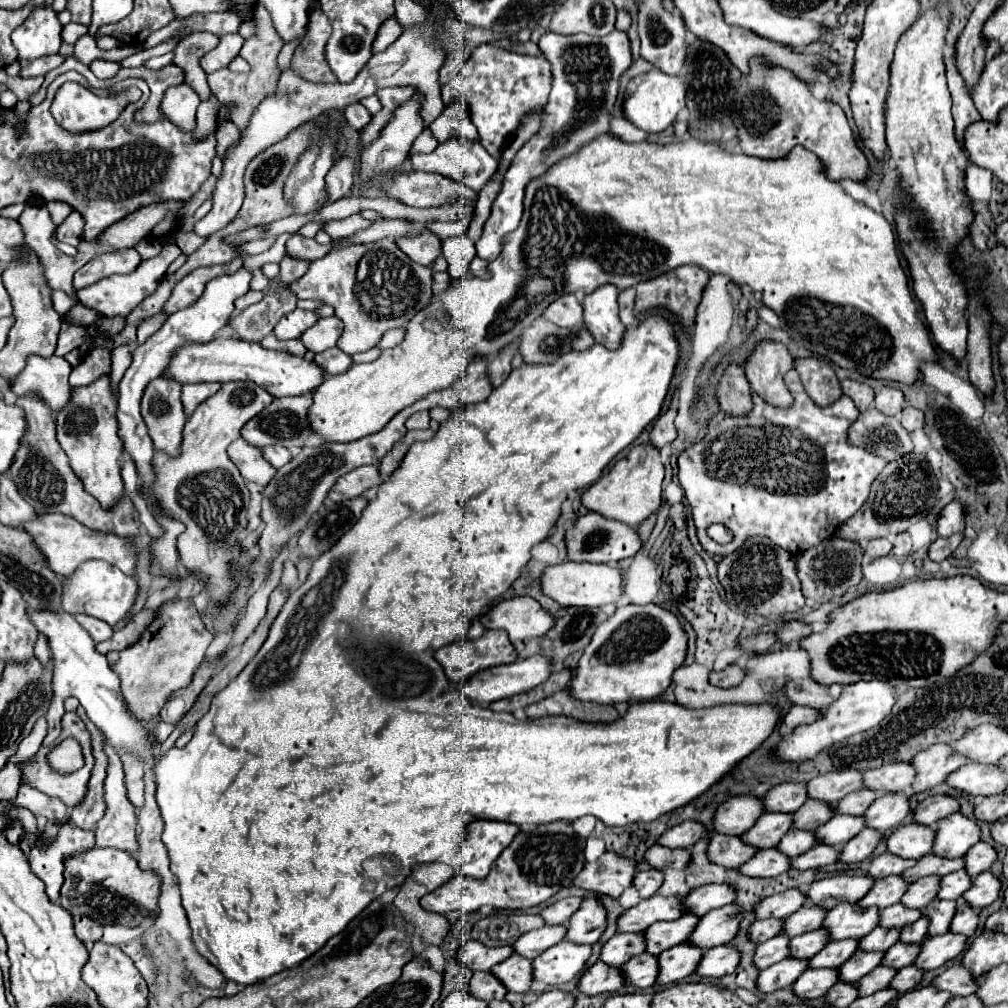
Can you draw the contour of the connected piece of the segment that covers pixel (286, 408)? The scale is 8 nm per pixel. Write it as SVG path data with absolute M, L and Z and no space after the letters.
M313 392L301 394L301 396L289 396L289 398L275 398L269 406L265 406L265 410L261 414L257 414L253 420L249 420L243 426L243 430L241 430L243 440L247 440L249 444L253 444L257 448L263 448L269 444L281 444L285 448L303 446L305 440L309 436L313 436L313 430L309 426L309 418L307 418L311 398L313 398Z

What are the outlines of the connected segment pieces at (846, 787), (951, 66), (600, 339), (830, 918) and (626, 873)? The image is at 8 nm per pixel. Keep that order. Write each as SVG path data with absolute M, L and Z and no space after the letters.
M835 770L823 776L817 776L807 782L807 798L835 804L845 798L849 792L863 786L863 772L859 770Z
M955 50L945 60L945 66L947 66L947 84L949 84L949 90L951 90L951 98L953 98L953 110L951 112L953 112L953 120L955 120L955 136L963 138L965 128L971 122L981 120L981 116L979 116L977 108L973 106L969 86L965 84L965 80L961 78L961 74L955 66Z
M605 284L583 300L587 330L597 344L607 346L609 350L617 350L625 334L625 326L617 316L617 294L619 290L615 286Z
M841 904L827 912L823 930L829 930L829 940L843 940L843 938L863 938L873 928L879 926L877 908L859 908L855 904Z
M605 852L597 862L585 864L581 874L573 880L575 888L619 898L625 888L631 886L635 874L635 862L629 858L621 858L613 852Z

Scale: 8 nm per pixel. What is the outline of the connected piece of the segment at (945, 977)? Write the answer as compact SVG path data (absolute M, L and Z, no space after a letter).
M955 964L955 966L947 968L943 974L939 974L933 980L933 986L949 992L951 996L969 996L969 994L975 994L975 990L977 990L975 976L961 964Z

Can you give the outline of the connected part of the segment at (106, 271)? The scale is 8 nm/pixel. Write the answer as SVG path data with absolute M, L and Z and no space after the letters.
M133 248L123 250L123 252L99 254L75 272L73 286L75 286L75 290L81 290L85 286L99 282L101 278L111 276L111 274L131 274L139 264L141 264L141 258L139 258L137 250L133 250Z

